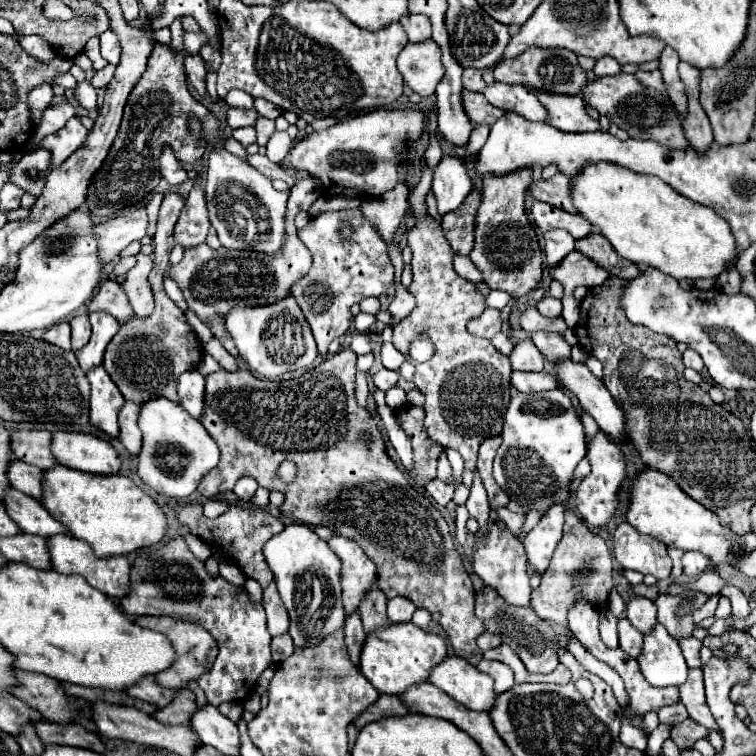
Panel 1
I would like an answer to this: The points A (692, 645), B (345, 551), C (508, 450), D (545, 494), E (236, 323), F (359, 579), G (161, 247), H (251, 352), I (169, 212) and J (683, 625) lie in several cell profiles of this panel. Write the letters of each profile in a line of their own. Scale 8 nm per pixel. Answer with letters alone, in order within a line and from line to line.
A
B F
C D
E H
G I
J

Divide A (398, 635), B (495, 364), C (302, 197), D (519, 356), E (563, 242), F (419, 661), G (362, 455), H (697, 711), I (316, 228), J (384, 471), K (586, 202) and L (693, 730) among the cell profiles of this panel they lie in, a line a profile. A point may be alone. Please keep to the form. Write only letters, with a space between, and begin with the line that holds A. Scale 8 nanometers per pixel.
A F
B
C
D
E
G J
H
I
K
L

